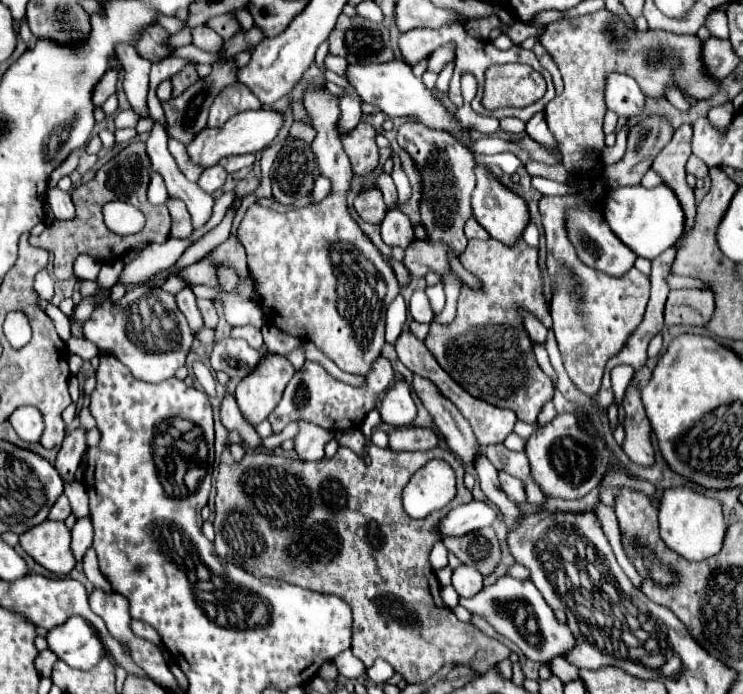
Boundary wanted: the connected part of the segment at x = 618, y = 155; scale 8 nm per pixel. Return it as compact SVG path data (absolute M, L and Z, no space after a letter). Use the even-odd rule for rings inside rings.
M626 124L617 134L616 143L612 147L604 147L603 161L605 165L611 165L619 161L625 154L627 148L627 135L629 127Z

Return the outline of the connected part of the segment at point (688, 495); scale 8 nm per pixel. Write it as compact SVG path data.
M685 485L667 489L663 493L663 499L659 503L659 527L665 545L687 561L703 561L715 555L721 549L727 533L723 505L715 497L707 497Z

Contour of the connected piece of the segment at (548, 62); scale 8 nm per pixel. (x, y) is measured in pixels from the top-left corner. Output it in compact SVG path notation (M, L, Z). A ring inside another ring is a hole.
M537 45L535 47L535 55L537 55L537 59L541 61L541 65L551 73L551 77L553 77L553 83L555 83L555 89L557 89L557 93L561 93L563 91L563 79L561 79L561 73L559 73L559 67L557 67L557 63L553 61L553 57L541 47L541 45Z

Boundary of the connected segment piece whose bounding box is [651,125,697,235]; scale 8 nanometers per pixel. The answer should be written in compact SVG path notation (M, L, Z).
M681 125L673 133L673 139L655 157L655 165L651 167L663 179L663 183L675 193L675 197L679 199L683 207L683 213L685 213L683 235L693 229L695 209L697 209L693 189L685 181L685 163L691 155L691 133L693 131L687 131L687 125Z

